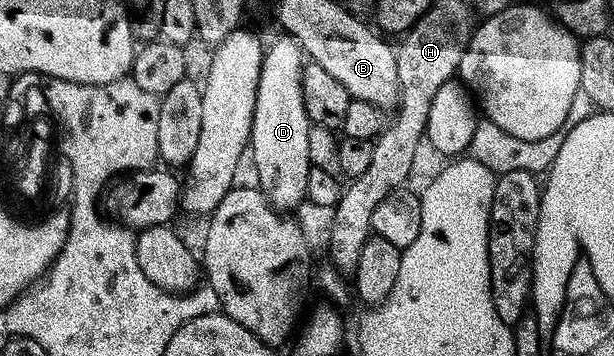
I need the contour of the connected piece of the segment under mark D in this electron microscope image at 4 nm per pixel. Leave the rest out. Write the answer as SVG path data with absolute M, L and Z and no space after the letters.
M281 36L265 49L256 92L249 149L256 166L259 188L274 208L290 212L307 197L311 164L308 156L308 134L311 120L303 100L302 74L304 53L293 37Z

